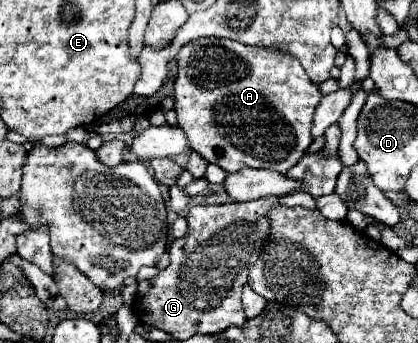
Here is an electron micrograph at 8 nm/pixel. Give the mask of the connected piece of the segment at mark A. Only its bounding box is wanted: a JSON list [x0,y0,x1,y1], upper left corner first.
[173,37,323,173]

